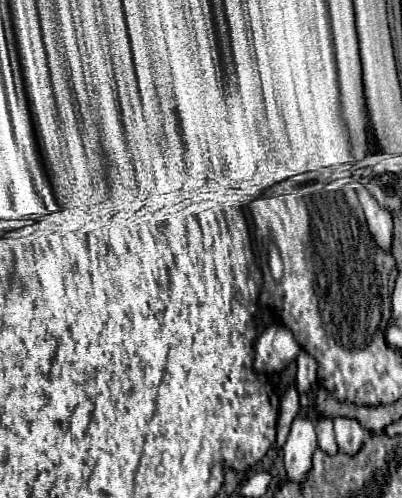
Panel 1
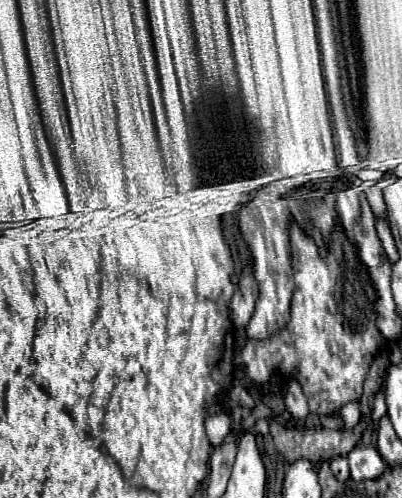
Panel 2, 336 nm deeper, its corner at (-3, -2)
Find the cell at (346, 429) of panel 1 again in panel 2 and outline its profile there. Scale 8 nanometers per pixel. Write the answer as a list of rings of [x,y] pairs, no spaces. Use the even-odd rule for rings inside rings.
[[[355,446],[347,454],[347,460],[353,480],[369,480],[385,470],[385,462],[373,446]]]

